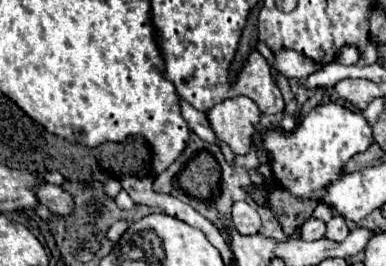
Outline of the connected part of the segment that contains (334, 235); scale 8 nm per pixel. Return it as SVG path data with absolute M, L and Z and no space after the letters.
M334 215L328 221L328 233L326 233L326 237L332 239L332 241L344 241L346 235L348 235L348 225L346 225L344 217L342 215Z

